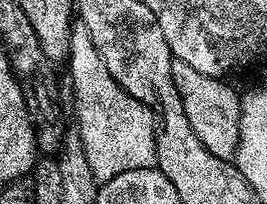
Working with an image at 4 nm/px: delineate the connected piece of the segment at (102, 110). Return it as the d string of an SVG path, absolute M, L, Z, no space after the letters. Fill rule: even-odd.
M81 21L75 22L71 29L70 55L70 77L74 87L74 109L76 111L76 128L84 145L85 158L88 167L99 184L123 174L124 171L153 169L157 166L155 135L156 118L149 108L140 100L134 100L119 86L112 75L108 74L108 67L103 63L103 57L96 51L95 44L88 29Z

